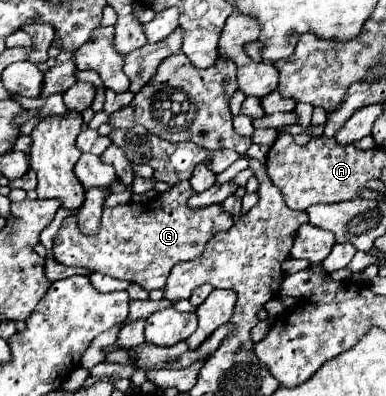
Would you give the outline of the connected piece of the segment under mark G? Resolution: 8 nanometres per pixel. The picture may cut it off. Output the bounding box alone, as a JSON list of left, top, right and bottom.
[53,181,235,291]

